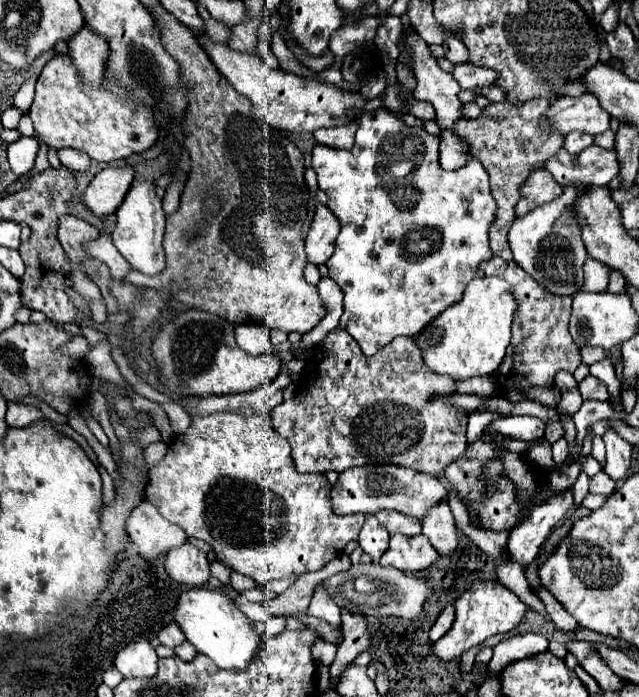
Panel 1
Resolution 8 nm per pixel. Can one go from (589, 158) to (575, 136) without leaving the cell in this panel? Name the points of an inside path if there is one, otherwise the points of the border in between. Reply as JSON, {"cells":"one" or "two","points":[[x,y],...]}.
{"cells":"two","points":[[562,148],[572,155],[578,155],[578,153],[594,144]]}

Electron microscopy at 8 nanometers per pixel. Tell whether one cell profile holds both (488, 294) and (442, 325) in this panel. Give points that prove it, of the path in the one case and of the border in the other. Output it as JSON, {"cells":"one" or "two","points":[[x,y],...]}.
{"cells":"one","points":[[465,307]]}

